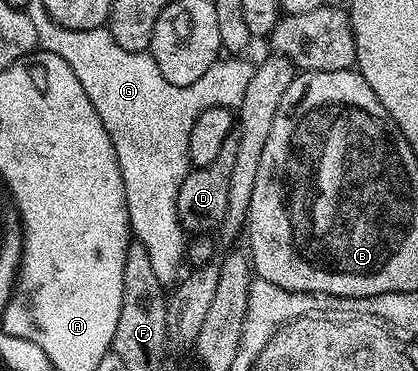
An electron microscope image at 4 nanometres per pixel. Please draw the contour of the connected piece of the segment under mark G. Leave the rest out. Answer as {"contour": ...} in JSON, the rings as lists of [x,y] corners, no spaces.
{"contour":[[[43,23],[37,39],[49,39],[49,51],[63,57],[63,61],[71,65],[71,73],[75,73],[75,77],[79,77],[79,85],[83,85],[83,93],[91,97],[91,105],[95,105],[95,113],[99,113],[99,121],[103,121],[103,129],[107,129],[111,145],[115,145],[119,169],[123,173],[123,193],[127,197],[132,238],[141,243],[143,249],[147,249],[147,257],[151,257],[155,277],[159,277],[163,284],[172,284],[178,278],[177,270],[181,263],[183,267],[187,259],[187,232],[182,227],[177,212],[177,198],[179,185],[183,185],[191,170],[187,153],[191,125],[195,125],[195,117],[199,117],[203,109],[240,107],[243,93],[247,93],[247,85],[253,76],[252,64],[245,57],[221,57],[211,65],[211,69],[207,69],[207,73],[203,73],[203,77],[199,77],[199,81],[180,87],[171,85],[171,81],[167,81],[163,73],[159,73],[159,65],[155,65],[152,55],[144,51],[131,53],[115,45],[115,37],[111,37],[105,27],[67,29],[59,25],[59,29],[63,30],[49,31],[49,23]]]}

